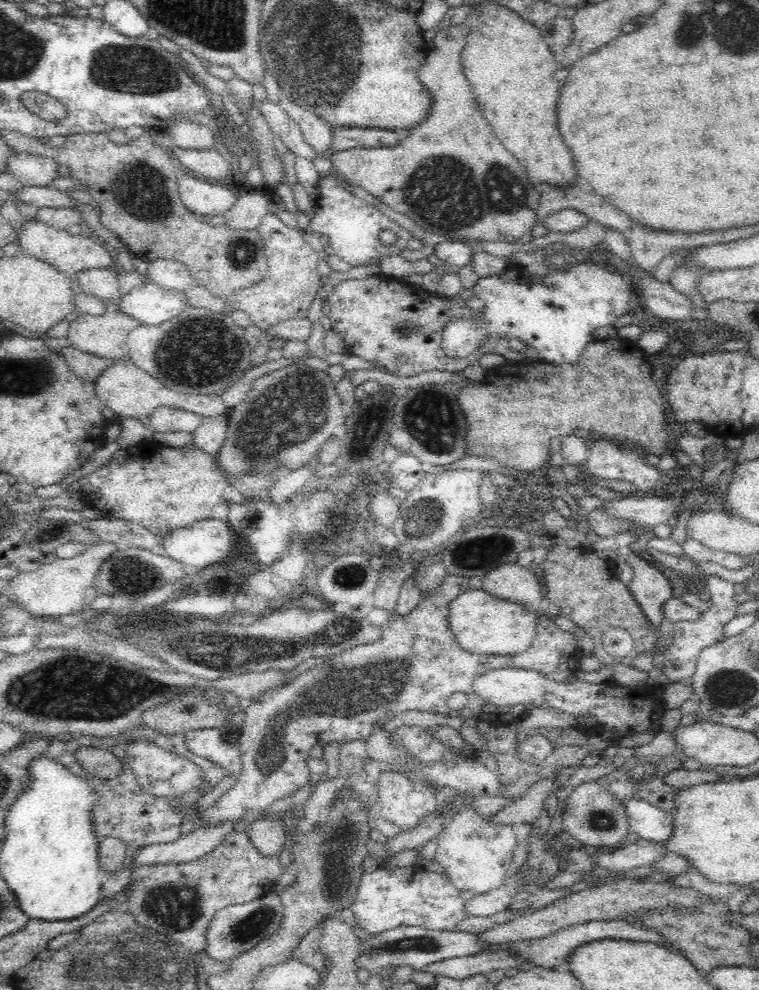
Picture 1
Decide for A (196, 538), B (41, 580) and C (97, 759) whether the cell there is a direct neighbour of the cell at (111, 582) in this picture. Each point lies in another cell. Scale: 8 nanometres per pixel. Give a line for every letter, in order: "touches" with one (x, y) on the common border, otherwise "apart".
A: touches (176, 561)
B: touches (101, 563)
C: apart

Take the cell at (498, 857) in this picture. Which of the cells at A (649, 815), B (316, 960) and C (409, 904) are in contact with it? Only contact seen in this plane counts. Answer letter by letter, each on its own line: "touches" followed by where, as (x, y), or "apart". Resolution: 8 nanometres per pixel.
A: apart
B: apart
C: touches (451, 880)

